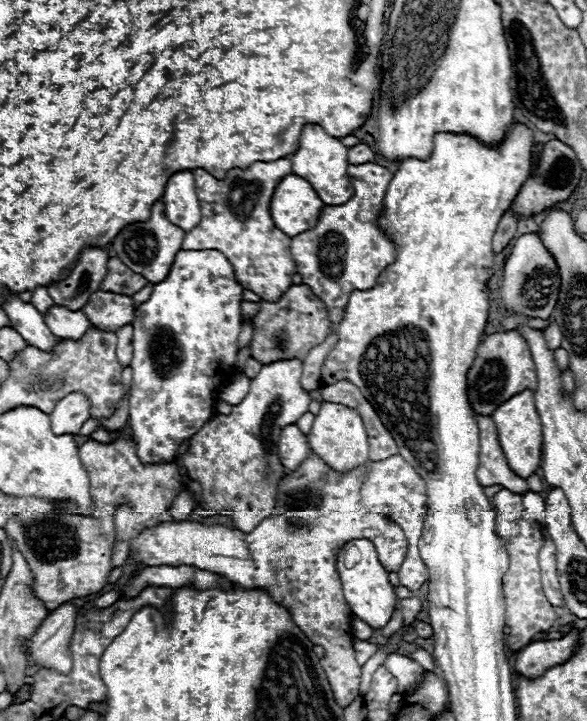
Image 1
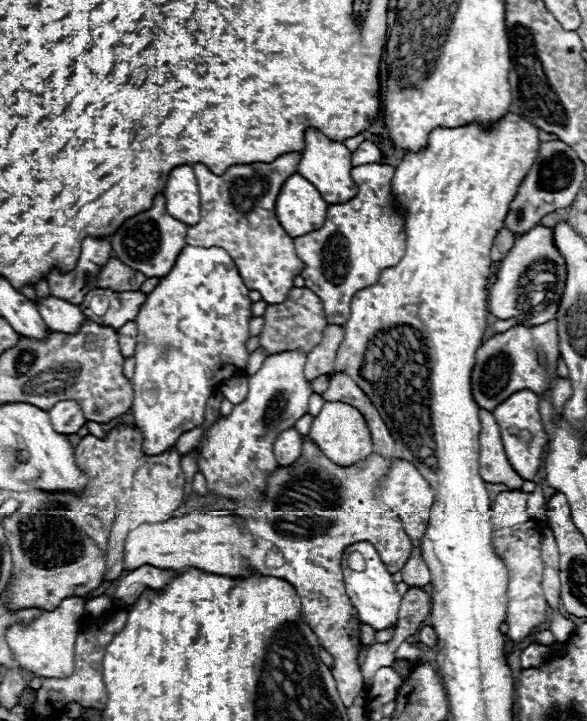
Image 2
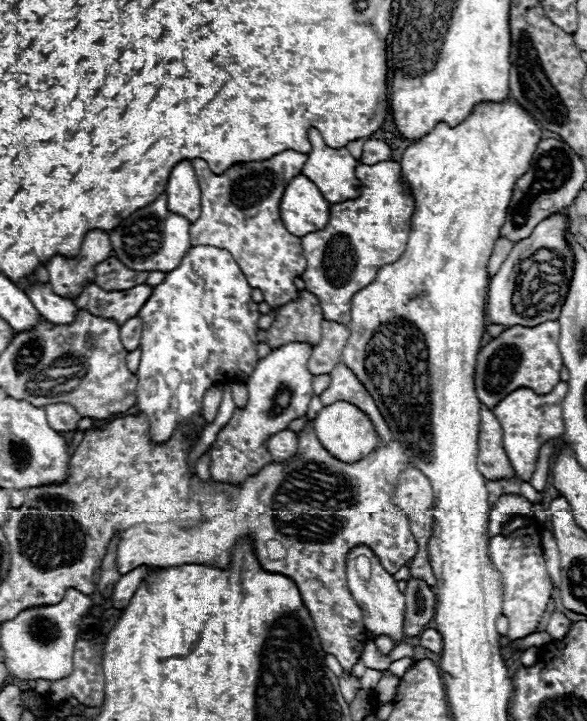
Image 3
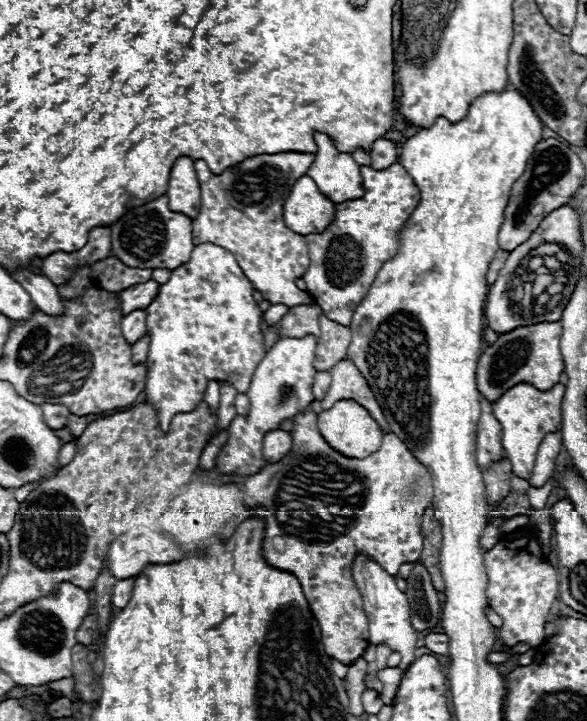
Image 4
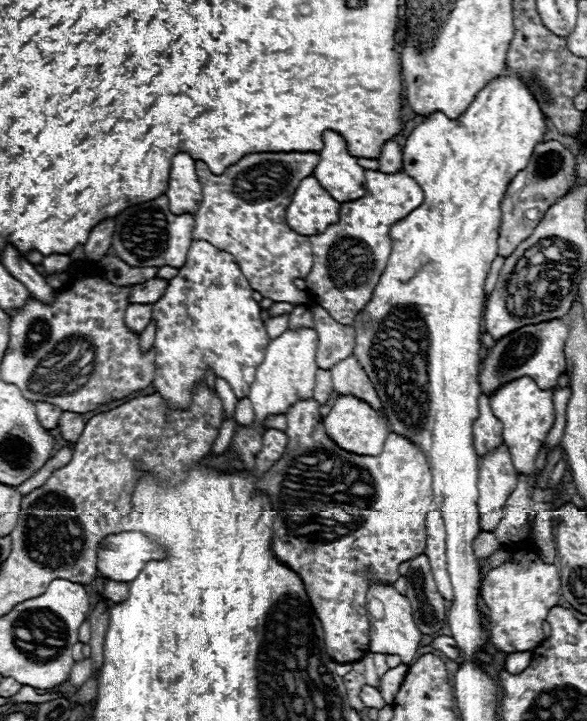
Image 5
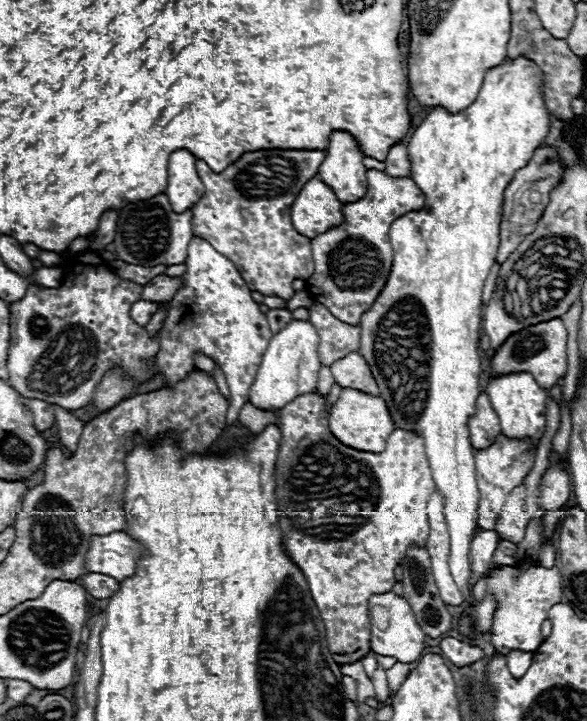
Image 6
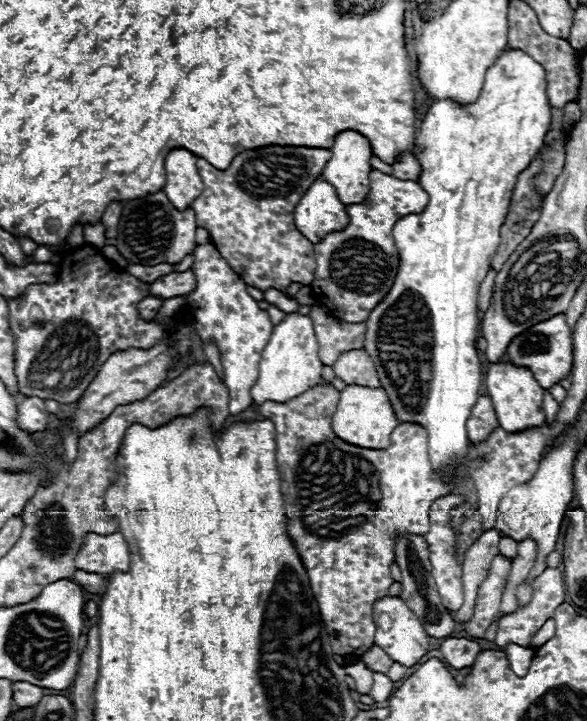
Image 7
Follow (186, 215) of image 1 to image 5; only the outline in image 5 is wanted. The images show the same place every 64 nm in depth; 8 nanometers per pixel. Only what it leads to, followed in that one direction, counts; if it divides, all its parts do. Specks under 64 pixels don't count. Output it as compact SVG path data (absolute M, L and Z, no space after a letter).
M180 152L172 158L170 182L166 196L170 200L170 210L174 214L194 214L202 200L202 186L196 176L194 158L186 152Z

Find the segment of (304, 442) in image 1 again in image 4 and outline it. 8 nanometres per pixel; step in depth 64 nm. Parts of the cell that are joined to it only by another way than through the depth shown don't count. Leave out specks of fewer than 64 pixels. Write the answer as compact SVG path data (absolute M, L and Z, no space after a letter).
M274 430L264 436L264 458L268 462L280 462L292 450L292 436L284 430Z

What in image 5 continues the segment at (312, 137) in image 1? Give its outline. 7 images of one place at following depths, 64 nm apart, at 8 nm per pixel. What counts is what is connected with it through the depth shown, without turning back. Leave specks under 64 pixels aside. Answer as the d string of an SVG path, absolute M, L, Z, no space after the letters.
M328 130L322 134L322 142L324 148L320 150L320 162L316 164L312 176L336 202L362 198L362 194L366 194L366 188L362 186L364 168L348 154L344 138Z

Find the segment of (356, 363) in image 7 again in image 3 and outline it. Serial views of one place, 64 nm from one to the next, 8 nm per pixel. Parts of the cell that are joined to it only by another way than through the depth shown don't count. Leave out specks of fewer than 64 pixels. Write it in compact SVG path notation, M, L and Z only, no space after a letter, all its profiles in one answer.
M338 364L338 366L330 372L330 378L332 378L332 380L330 380L328 390L324 390L324 392L320 394L322 402L324 402L324 404L332 404L332 402L336 402L336 400L346 400L346 402L358 406L358 408L372 420L372 424L374 424L374 430L376 430L376 434L378 434L378 438L380 438L380 442L382 442L382 444L378 444L378 448L380 448L380 446L386 446L386 444L392 440L390 428L386 426L386 422L384 422L380 410L376 408L374 400L372 400L370 394L366 392L366 388L358 382L358 378L356 378L346 366L342 366L342 364Z

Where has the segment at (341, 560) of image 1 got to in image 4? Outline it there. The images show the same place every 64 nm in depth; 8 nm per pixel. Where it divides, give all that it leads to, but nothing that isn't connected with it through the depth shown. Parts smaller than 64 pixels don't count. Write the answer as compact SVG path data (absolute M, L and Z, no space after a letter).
M358 554L352 564L352 580L356 582L356 588L364 602L364 612L368 616L368 632L370 632L370 644L386 642L392 650L398 650L402 654L402 660L396 668L408 670L410 664L416 660L416 632L410 624L410 604L406 600L406 594L398 590L396 578L386 574L374 560Z

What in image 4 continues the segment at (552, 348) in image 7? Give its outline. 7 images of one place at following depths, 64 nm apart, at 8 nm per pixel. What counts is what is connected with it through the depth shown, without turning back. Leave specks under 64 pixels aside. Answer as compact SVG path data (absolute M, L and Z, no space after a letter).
M540 322L534 326L520 326L502 336L494 344L490 344L478 358L476 368L476 386L482 398L490 404L496 402L506 390L512 386L526 382L532 384L536 390L550 390L558 384L560 374L564 372L564 360L560 354L560 322Z

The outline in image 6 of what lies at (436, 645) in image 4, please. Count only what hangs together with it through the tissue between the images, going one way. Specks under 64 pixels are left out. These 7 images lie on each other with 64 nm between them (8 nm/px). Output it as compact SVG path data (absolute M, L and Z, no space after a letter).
M450 636L440 640L440 650L456 666L468 666L480 658L486 658L486 654L478 646L472 646L468 642L462 642L462 640L450 638Z

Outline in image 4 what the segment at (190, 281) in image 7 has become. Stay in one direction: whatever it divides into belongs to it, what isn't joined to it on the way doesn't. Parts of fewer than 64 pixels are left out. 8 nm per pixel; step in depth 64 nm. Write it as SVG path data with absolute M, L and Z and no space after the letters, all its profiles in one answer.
M150 280L150 282L144 282L144 284L136 284L136 286L130 286L126 290L120 292L120 314L126 316L134 310L144 310L158 294L158 282Z

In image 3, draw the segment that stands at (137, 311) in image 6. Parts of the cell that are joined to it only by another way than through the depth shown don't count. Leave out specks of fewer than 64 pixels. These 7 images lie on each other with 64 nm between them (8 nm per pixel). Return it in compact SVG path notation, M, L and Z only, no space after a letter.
M134 316L134 318L126 320L126 322L120 326L120 338L122 338L124 350L132 352L132 350L138 348L140 332L142 332L142 320L140 320L140 316Z

